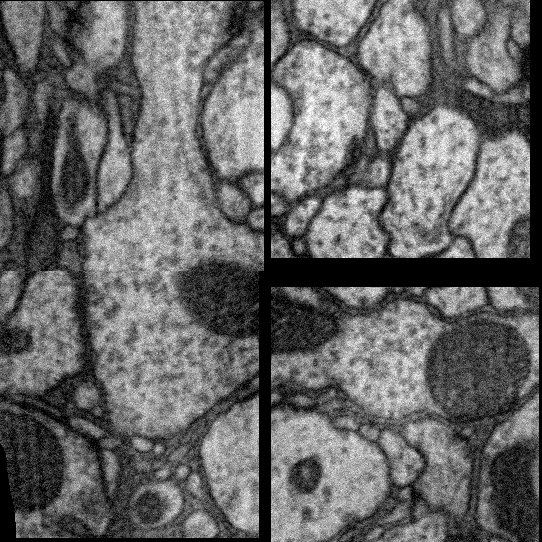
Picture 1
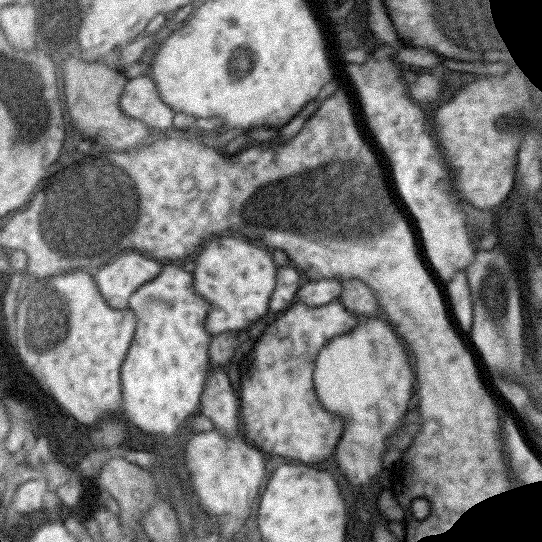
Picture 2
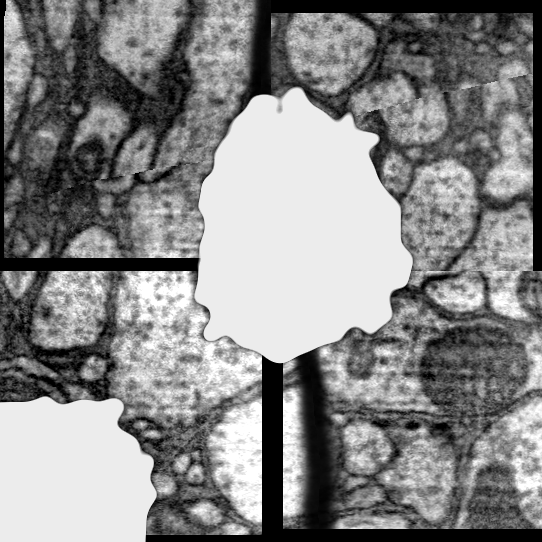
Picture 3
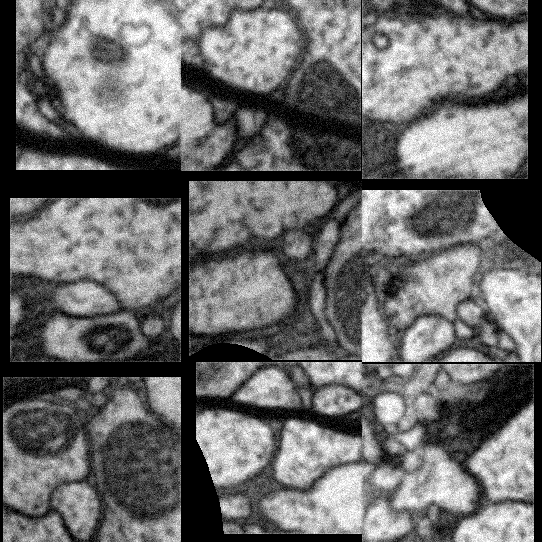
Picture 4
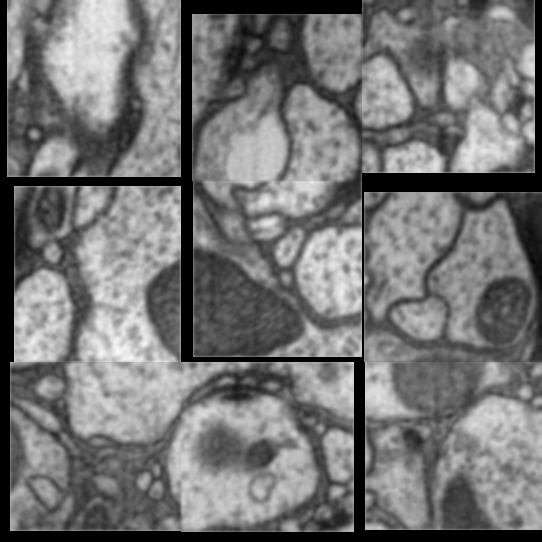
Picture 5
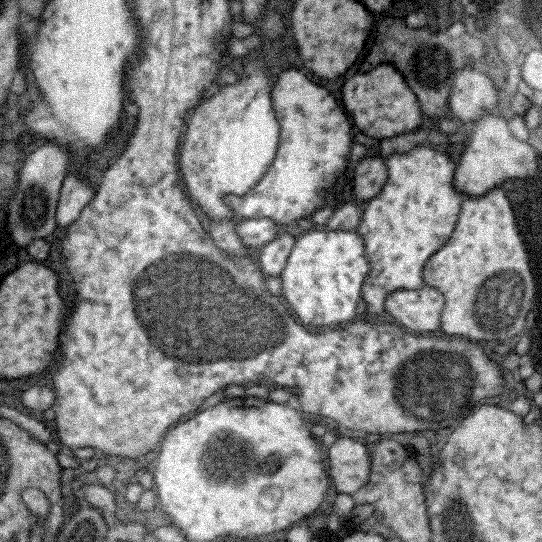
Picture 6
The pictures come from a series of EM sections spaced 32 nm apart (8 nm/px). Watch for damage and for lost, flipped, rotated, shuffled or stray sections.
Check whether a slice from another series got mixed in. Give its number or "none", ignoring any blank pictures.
none

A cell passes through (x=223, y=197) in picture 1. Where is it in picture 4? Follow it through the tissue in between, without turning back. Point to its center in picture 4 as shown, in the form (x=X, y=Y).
(x=250, y=119)

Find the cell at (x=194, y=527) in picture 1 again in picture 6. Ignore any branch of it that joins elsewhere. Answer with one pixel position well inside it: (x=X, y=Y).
(x=169, y=536)

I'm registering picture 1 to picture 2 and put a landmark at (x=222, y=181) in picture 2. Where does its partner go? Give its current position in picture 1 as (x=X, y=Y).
(x=346, y=363)

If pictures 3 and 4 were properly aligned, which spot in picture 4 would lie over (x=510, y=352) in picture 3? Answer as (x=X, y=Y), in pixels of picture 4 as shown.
(x=117, y=443)

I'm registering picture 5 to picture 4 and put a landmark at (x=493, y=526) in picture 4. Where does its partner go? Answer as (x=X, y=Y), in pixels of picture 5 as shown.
(x=441, y=206)

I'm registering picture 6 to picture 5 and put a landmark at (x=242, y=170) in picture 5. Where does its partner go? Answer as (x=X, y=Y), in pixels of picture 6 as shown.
(x=231, y=157)

